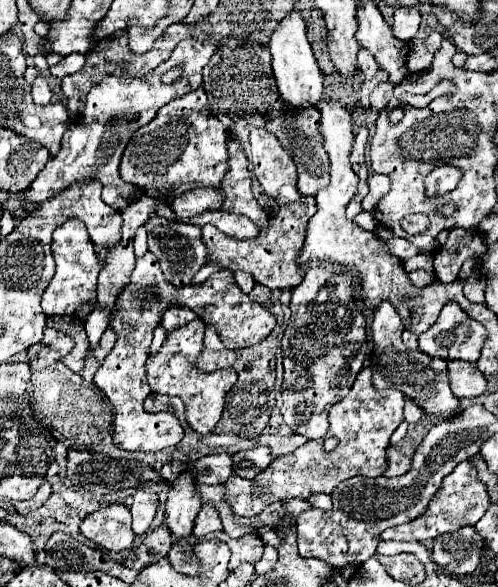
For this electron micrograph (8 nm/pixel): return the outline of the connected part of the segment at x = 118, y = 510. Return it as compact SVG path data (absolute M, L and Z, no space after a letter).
M110 505L96 513L90 513L80 531L86 539L108 551L124 551L134 543L134 531L130 527L132 515L124 505Z

